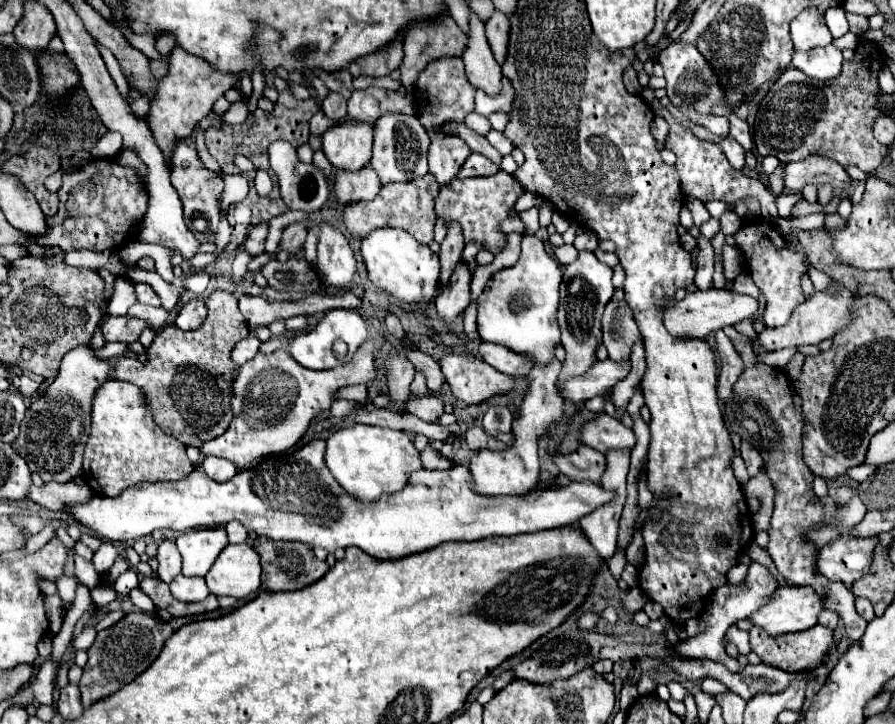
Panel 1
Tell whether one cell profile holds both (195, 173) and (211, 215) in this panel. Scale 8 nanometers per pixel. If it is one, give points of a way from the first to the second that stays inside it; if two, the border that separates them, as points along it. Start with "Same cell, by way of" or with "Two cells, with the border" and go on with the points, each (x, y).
Same cell, by way of (210, 202)

